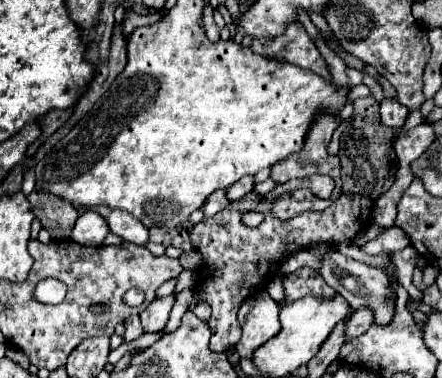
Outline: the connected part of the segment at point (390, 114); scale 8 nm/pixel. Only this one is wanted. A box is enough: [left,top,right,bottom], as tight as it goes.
[381,101,409,129]

